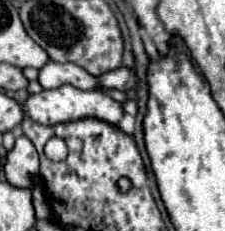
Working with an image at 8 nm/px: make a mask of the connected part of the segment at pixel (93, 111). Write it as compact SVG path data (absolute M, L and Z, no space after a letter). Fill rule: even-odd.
M62 85L58 89L50 89L50 91L42 91L36 95L30 95L26 101L26 115L42 125L56 125L56 123L68 123L68 121L78 121L78 119L100 119L106 121L108 125L118 127L124 109L122 103L114 101L108 93L104 91L80 91L72 85Z

